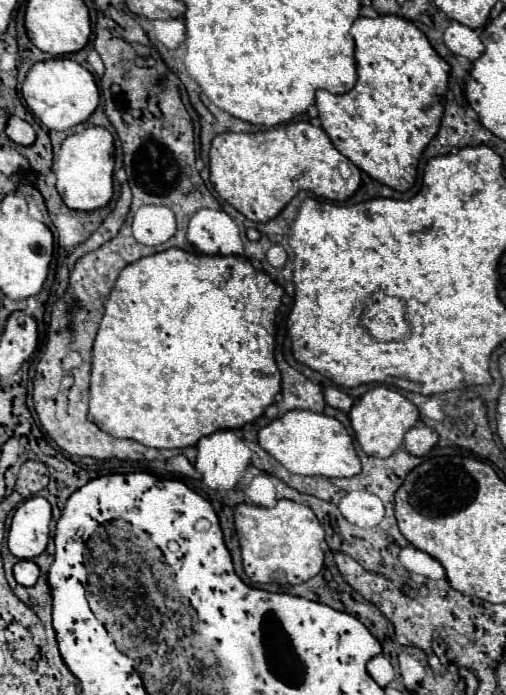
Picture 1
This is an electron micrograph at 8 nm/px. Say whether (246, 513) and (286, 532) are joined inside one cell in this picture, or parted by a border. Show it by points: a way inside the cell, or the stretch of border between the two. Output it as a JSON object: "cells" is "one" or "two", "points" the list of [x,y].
{"cells":"one","points":[[262,516]]}

